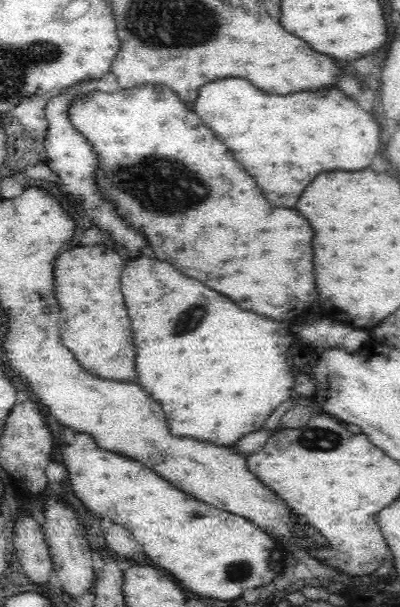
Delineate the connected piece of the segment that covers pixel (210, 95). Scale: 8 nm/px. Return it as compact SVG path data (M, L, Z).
M220 78L200 88L194 110L204 124L222 142L226 142L226 146L234 152L234 158L256 178L270 204L284 208L296 206L300 192L316 178L316 174L328 170L362 170L370 166L370 160L383 146L373 115L362 110L354 99L347 98L336 87L318 92L298 92L290 96L268 96L244 78Z

